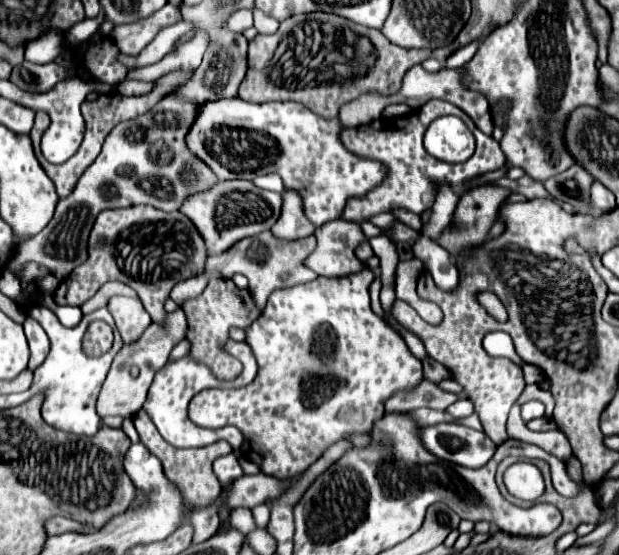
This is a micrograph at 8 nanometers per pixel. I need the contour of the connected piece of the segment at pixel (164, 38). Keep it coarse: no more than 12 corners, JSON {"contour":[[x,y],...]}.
{"contour":[[189,21],[175,23],[137,55],[121,55],[125,67],[145,67],[161,61],[173,43],[195,29]]}

